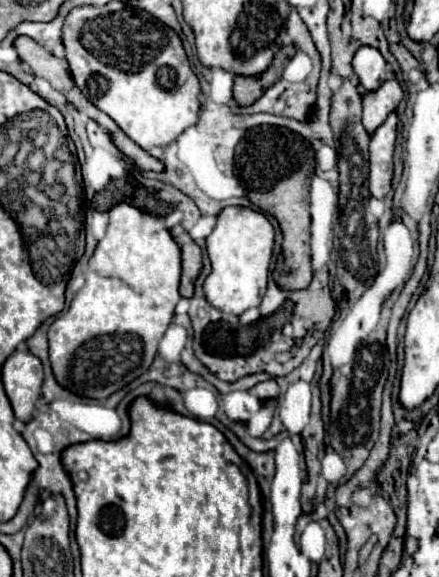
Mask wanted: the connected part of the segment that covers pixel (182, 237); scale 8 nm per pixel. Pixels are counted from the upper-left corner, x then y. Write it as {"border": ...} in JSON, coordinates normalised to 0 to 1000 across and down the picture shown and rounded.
{"border":[[[396,392],[387,399],[392,412],[410,426],[415,437],[415,478],[410,478],[410,510],[433,516],[442,506],[442,485],[456,475],[460,464],[460,437],[446,426],[446,419],[428,409],[428,402],[415,392]]]}

